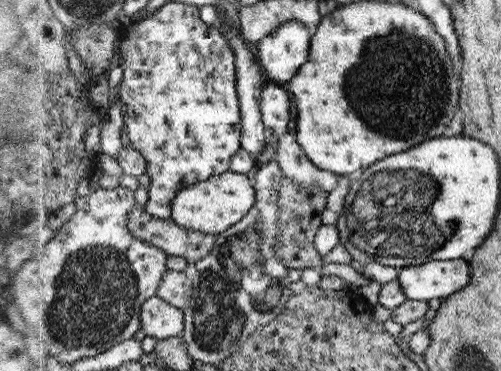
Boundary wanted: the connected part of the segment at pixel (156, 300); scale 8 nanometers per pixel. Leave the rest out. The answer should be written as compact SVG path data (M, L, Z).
M161 295L154 296L143 306L144 332L162 341L177 335L183 335L186 329L186 312L173 306Z

